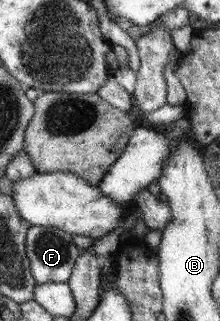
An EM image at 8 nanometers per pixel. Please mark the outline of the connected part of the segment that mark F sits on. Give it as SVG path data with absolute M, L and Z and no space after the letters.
M30 226L25 239L29 268L38 285L44 283L68 283L72 268L80 255L80 249L72 240L73 235L56 227Z

